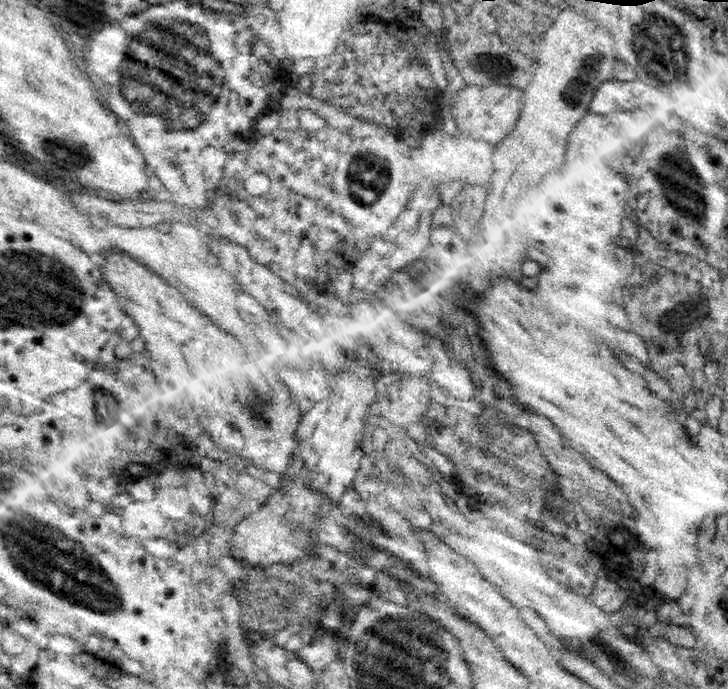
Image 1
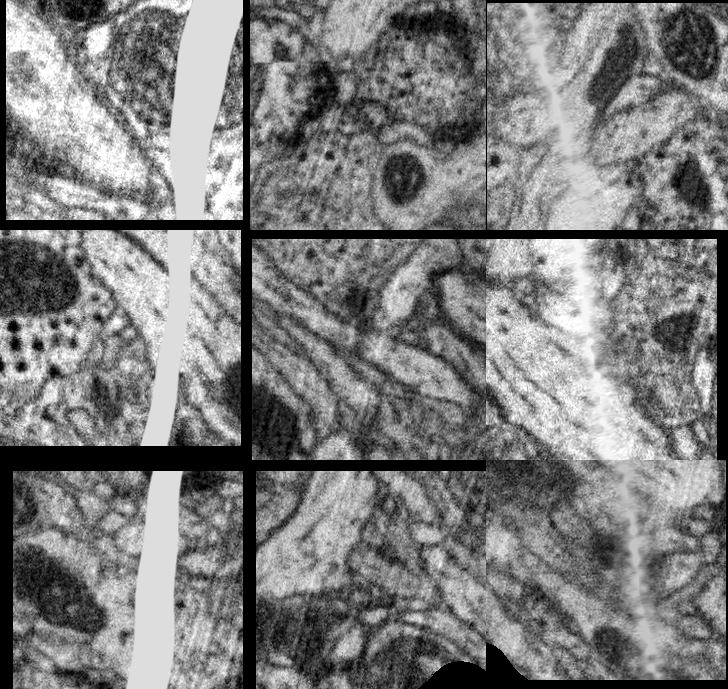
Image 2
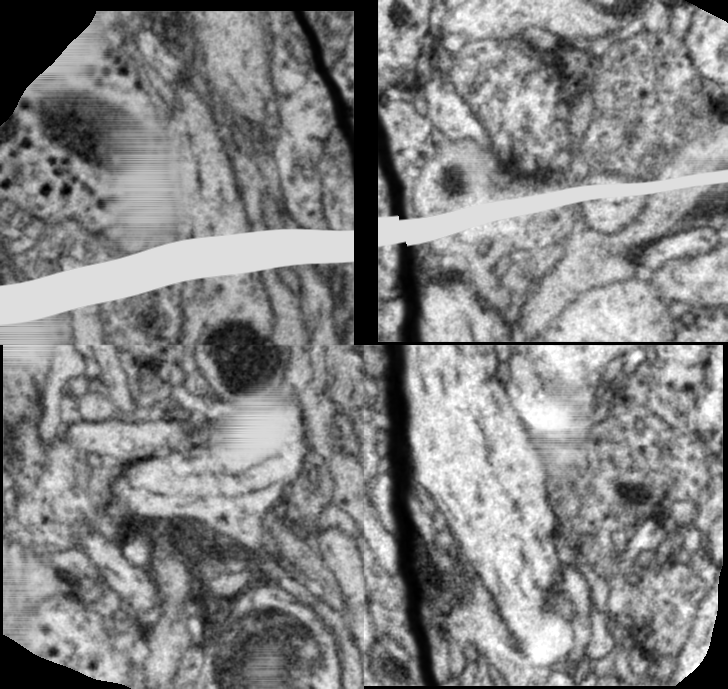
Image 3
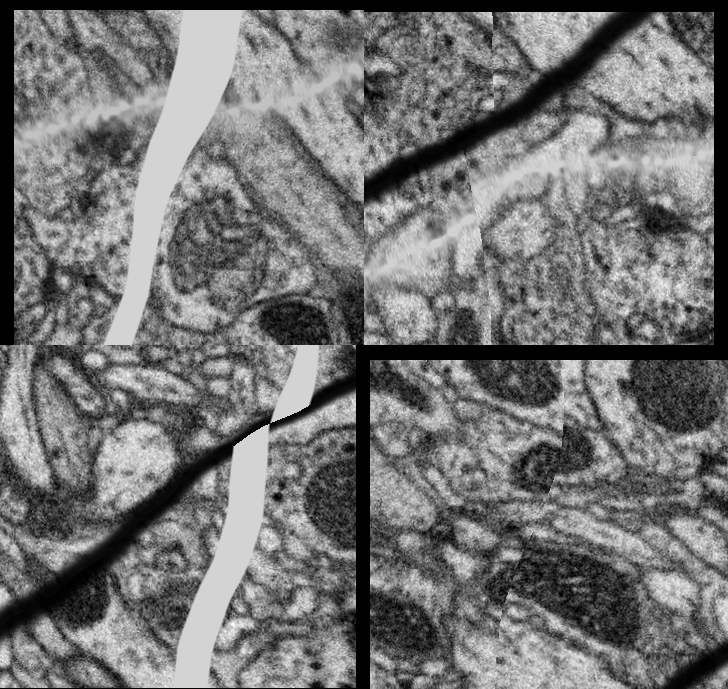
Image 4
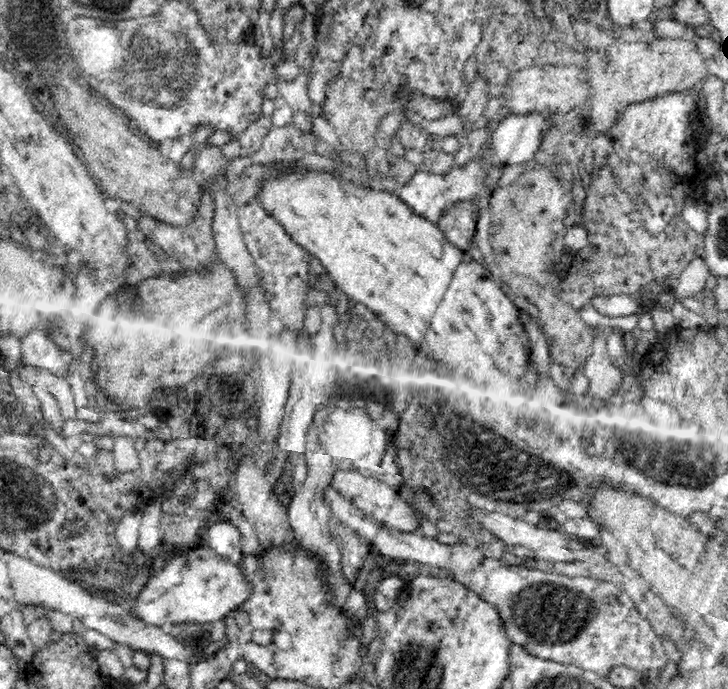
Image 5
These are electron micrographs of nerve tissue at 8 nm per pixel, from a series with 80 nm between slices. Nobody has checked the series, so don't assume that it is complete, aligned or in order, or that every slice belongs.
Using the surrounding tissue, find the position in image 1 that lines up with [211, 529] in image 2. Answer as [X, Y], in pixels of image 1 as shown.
[188, 504]

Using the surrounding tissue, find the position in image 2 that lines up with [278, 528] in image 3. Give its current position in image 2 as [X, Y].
[371, 565]

